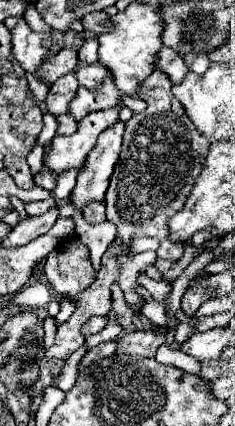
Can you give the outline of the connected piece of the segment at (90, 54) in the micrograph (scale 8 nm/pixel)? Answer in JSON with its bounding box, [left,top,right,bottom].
[77,30,99,64]

